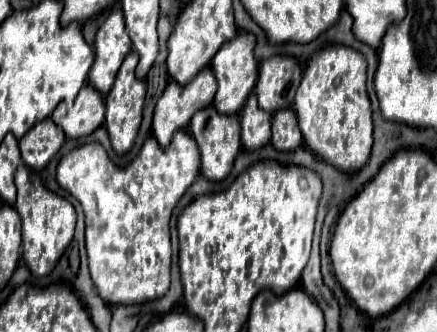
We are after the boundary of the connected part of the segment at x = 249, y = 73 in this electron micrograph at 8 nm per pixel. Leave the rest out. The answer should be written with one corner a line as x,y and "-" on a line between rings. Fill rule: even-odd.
240,31
232,41
224,43
216,57
212,59
212,69
218,79
218,91
214,97
214,107
220,109
220,113
238,113
240,105
248,99
248,93
252,93
258,77
258,61
254,57
254,45
256,37
252,33

